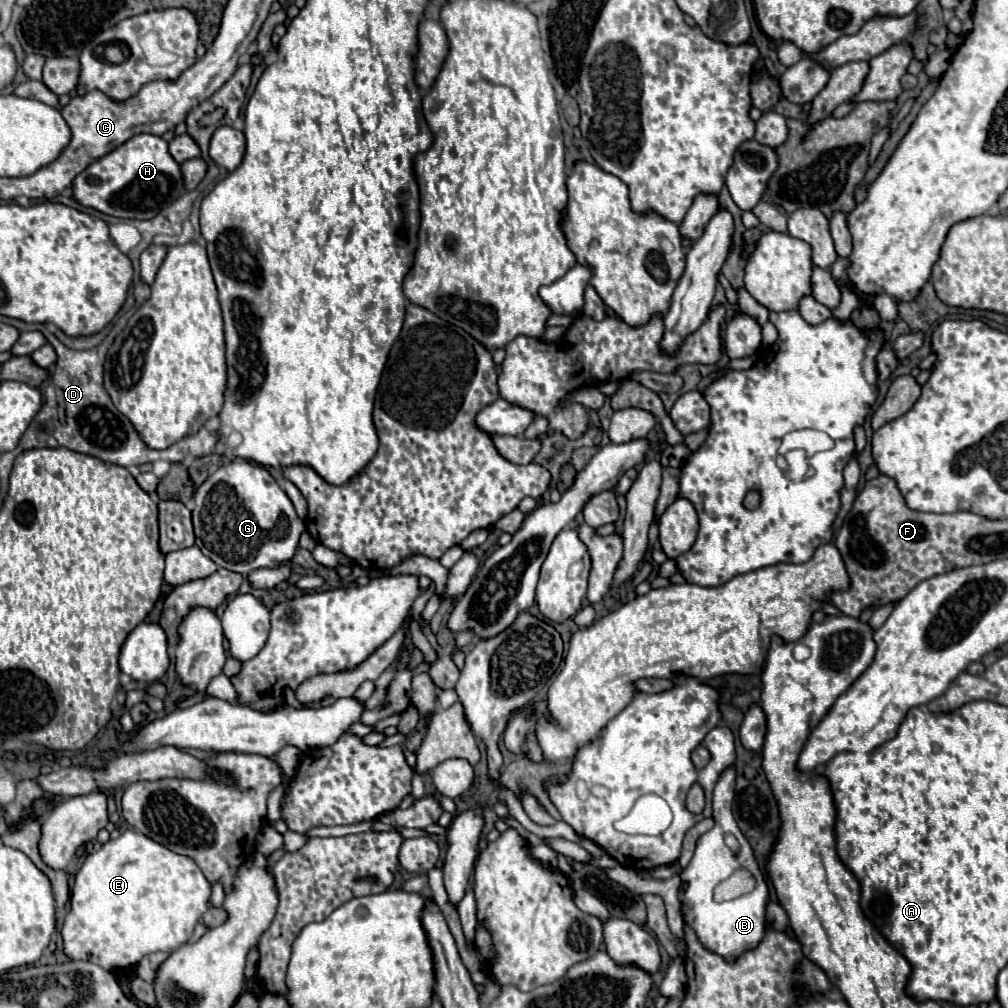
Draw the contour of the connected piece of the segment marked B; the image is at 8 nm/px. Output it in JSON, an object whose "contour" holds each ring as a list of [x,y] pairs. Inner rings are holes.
{"contour":[[[727,768],[721,776],[721,780],[715,786],[713,792],[713,828],[707,830],[703,836],[697,840],[695,854],[685,870],[681,870],[681,880],[683,880],[683,896],[681,896],[681,914],[685,924],[697,934],[699,942],[703,948],[709,952],[719,954],[725,960],[735,960],[739,958],[745,950],[755,950],[759,942],[765,938],[767,922],[765,922],[765,912],[769,904],[769,886],[767,880],[751,852],[751,846],[747,838],[741,834],[733,814],[731,814],[731,802],[733,802],[733,772],[735,768]],[[729,836],[737,842],[735,846],[729,846]],[[737,868],[747,868],[751,876],[755,878],[757,886],[753,892],[743,894],[735,900],[729,902],[715,902],[713,900],[713,890],[717,884],[727,880]]]}

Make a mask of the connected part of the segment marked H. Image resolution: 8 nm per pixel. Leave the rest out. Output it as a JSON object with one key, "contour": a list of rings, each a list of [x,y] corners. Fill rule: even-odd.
{"contour":[[[137,134],[81,172],[73,182],[73,192],[83,206],[103,214],[127,220],[151,220],[185,192],[185,184],[181,166],[169,154],[169,144],[155,134]]]}

